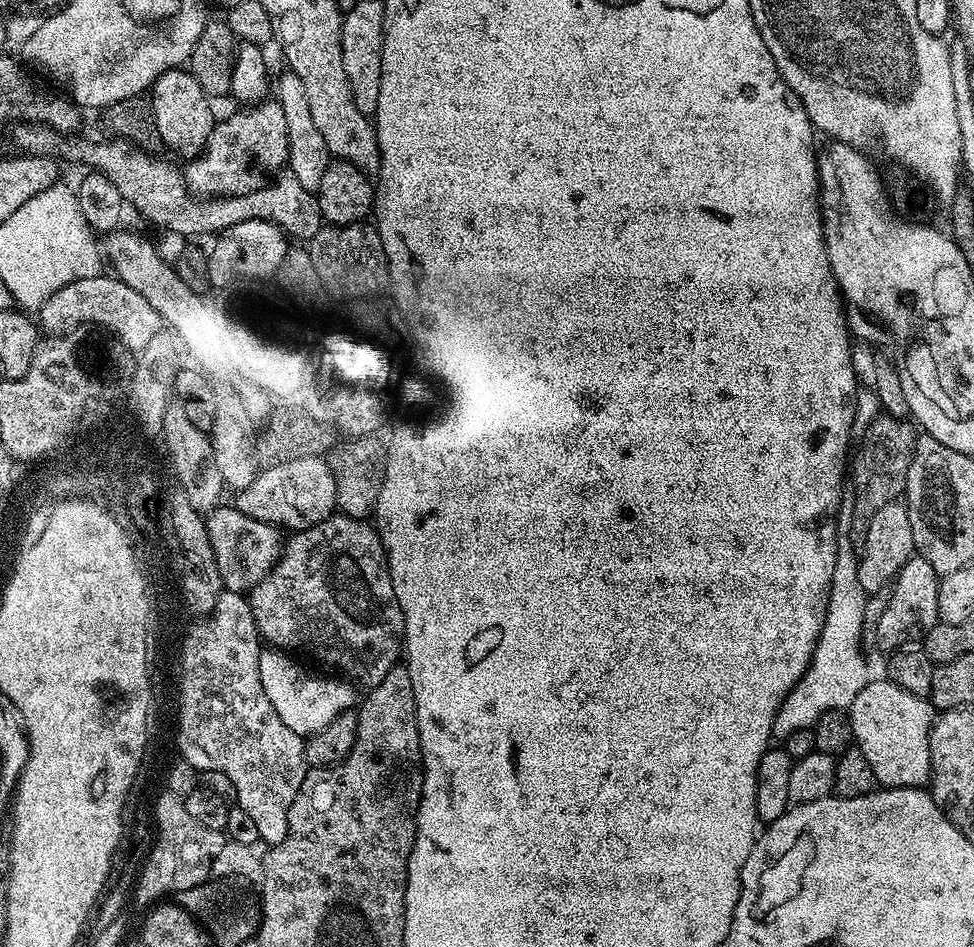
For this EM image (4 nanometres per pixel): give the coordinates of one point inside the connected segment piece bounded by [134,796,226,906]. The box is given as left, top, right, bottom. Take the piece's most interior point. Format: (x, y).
(183, 857)

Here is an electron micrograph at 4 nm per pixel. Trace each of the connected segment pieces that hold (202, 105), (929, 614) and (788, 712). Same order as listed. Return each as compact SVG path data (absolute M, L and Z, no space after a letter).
M178 67L162 73L151 86L150 103L158 126L160 143L165 149L173 148L183 158L198 156L203 152L214 123L213 101L202 90L191 71Z
M919 554L913 555L906 562L906 566L900 568L900 573L892 581L892 593L890 602L886 605L886 611L882 613L882 619L878 622L876 631L876 648L891 654L901 648L915 645L923 641L924 636L938 622L938 586L940 576Z
M845 534L845 536L841 535L839 537L838 555L836 557L836 579L832 581L832 585L830 586L828 609L826 610L824 625L822 626L820 637L816 643L816 649L812 655L812 664L806 670L804 677L788 691L788 697L780 702L780 709L772 723L772 735L777 741L784 741L790 734L794 734L794 730L812 728L818 722L818 718L830 710L834 710L835 708L841 710L851 709L854 698L858 698L858 694L865 688L870 679L868 664L864 661L866 652L862 647L864 638L862 618L866 614L866 602L868 601L869 593L864 592L862 590L862 582L856 580L858 578L860 561L854 548L852 552L852 543L854 543L854 540L851 535Z

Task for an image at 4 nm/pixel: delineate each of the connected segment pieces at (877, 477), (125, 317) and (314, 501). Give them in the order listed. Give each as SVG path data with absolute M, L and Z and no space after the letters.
M887 414L877 415L876 419L867 425L865 432L868 433L865 434L860 449L859 444L855 449L854 459L850 464L852 512L856 515L852 520L850 532L856 538L867 533L868 523L872 521L874 514L878 514L878 510L882 510L882 506L897 503L903 497L918 439L917 429L907 419Z
M97 274L62 286L62 290L58 290L45 304L40 305L39 327L50 334L78 320L91 319L101 329L104 327L116 332L117 338L121 340L120 344L125 349L144 348L155 335L162 332L162 317L155 312L153 306L146 302L142 294L138 294L137 290L132 290L115 275L104 275Z
M294 458L294 462L282 462L281 464L268 464L264 469L257 471L254 482L246 486L235 497L235 507L242 514L254 518L258 522L274 524L281 530L303 530L312 528L324 520L329 520L337 511L336 487L334 486L334 474L330 474L328 461L324 458Z

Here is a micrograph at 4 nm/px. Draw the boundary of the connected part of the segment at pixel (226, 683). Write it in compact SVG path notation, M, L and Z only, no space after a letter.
M227 590L221 592L214 610L185 631L183 651L180 679L183 723L175 729L174 737L174 744L180 747L179 759L198 770L226 774L236 791L236 804L250 814L261 841L268 846L282 842L288 833L288 815L294 794L298 794L298 786L302 786L306 771L305 737L294 734L294 730L274 714L274 706L270 706L270 698L266 698L266 690L262 690L262 678L258 672L262 637L254 622L249 597Z

